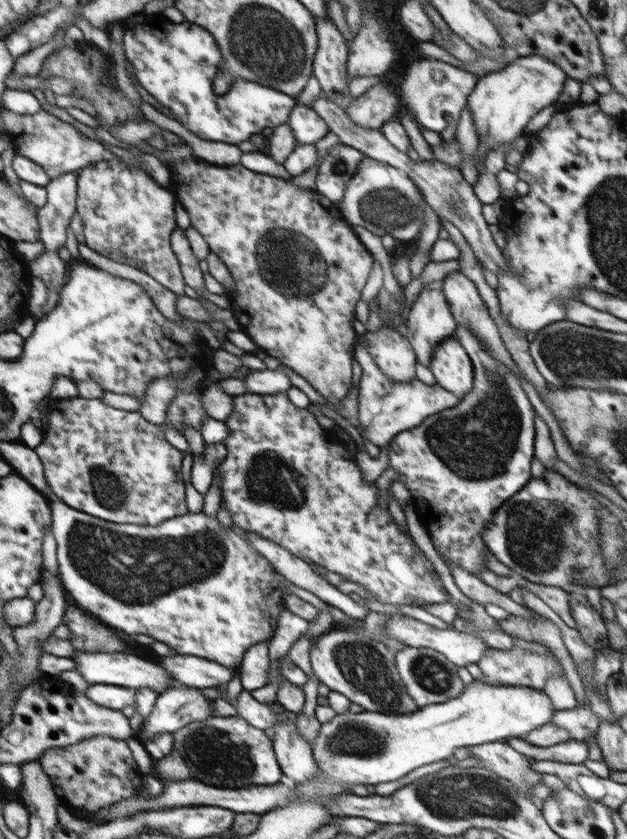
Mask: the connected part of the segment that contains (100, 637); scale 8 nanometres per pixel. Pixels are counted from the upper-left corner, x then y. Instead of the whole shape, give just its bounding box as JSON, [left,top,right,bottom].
[62,605,128,654]

